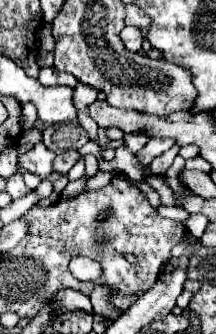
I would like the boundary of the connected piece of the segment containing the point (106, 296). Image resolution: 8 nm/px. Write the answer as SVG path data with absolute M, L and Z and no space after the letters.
M106 286L96 287L91 292L91 304L93 304L93 310L95 314L103 314L103 316L109 316L109 318L117 318L121 312L113 306L110 302L110 290Z

